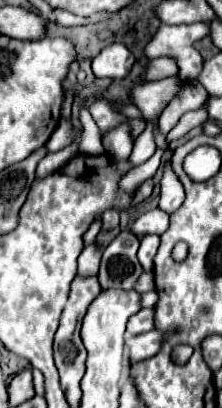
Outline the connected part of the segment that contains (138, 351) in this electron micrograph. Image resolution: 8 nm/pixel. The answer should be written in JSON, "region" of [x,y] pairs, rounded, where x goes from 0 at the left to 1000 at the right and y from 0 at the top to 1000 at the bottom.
{"region":[[[703,804],[658,819],[622,819],[604,828],[577,828],[568,833],[577,882],[604,892],[604,887],[631,887],[631,882],[658,882],[658,877],[712,868],[712,853],[730,853],[739,828],[748,828],[748,814],[712,814]]]}

